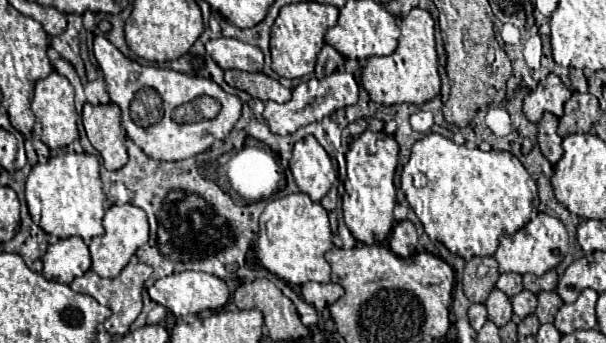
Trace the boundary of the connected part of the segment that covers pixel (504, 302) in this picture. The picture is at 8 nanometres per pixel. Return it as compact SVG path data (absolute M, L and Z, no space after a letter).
M494 289L494 291L488 295L486 309L488 309L488 319L490 319L494 325L498 325L498 327L506 325L506 323L512 319L510 299L508 299L502 291L498 291L498 289Z

